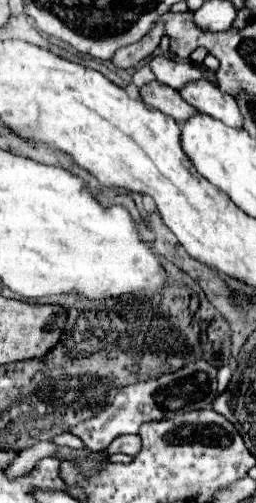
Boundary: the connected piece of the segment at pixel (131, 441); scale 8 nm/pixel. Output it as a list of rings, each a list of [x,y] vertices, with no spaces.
[[[120,435],[108,447],[108,455],[126,453],[126,455],[132,455],[134,457],[134,455],[138,455],[138,451],[140,451],[140,437],[138,435]]]

